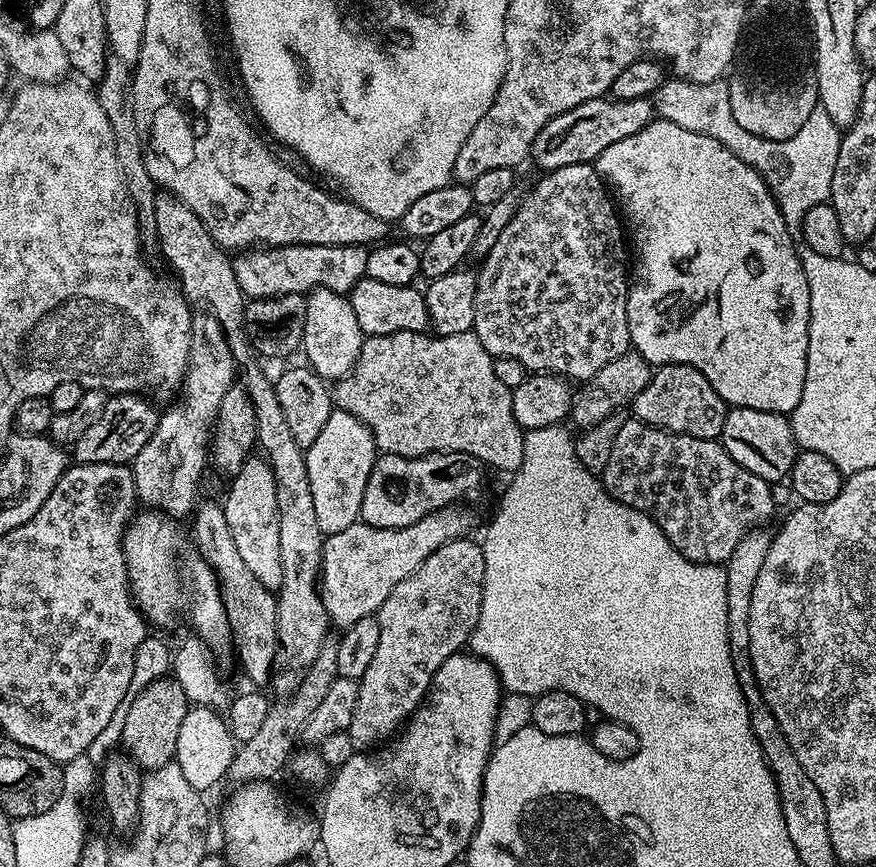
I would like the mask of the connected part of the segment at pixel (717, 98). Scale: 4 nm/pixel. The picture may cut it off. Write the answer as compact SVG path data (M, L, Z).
M668 78L654 93L654 112L659 119L682 126L682 130L694 130L694 134L706 134L722 142L726 150L742 158L746 166L750 166L767 182L789 228L799 229L800 223L810 210L814 210L814 206L829 203L842 129L830 118L830 114L826 114L824 108L817 106L814 114L806 118L806 126L802 126L794 138L767 140L738 126L734 110L730 110L728 84L723 79L709 84L695 84L689 80Z

